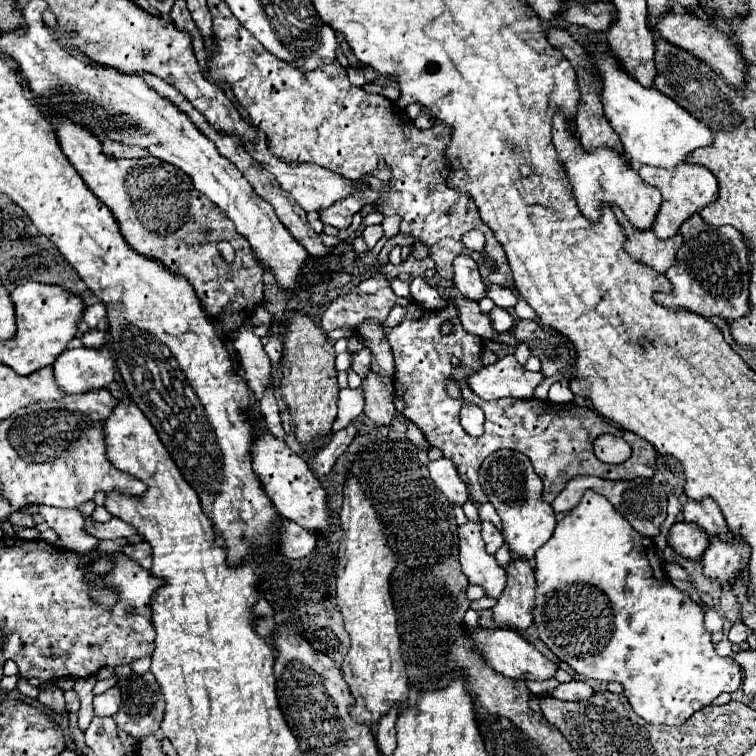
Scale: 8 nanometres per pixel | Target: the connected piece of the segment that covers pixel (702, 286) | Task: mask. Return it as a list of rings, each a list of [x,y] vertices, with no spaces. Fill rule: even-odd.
[[[699,215],[681,227],[683,247],[677,263],[665,273],[673,283],[671,295],[657,295],[657,303],[671,309],[687,309],[701,317],[735,321],[749,315],[749,249],[735,227],[709,227]]]

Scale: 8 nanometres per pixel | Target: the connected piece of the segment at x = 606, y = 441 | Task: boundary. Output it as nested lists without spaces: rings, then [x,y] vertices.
[[[599,435],[599,439],[593,443],[593,451],[603,463],[623,463],[631,457],[629,443],[615,435]]]

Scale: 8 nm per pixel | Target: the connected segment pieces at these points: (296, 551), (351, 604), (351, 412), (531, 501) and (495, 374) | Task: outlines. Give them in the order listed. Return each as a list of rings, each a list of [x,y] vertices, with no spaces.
[[[283,519],[277,541],[279,541],[279,555],[287,559],[301,559],[315,549],[317,537],[311,531],[303,529],[301,525]]]
[[[353,475],[347,479],[343,495],[343,507],[339,513],[343,537],[337,553],[337,607],[343,613],[345,629],[351,637],[351,649],[339,669],[355,699],[349,715],[357,723],[377,729],[379,719],[395,705],[403,707],[409,695],[409,681],[395,625],[395,607],[389,595],[389,575],[397,559],[393,559],[393,553],[387,547],[373,503],[365,499],[365,493]]]
[[[343,389],[339,395],[339,415],[333,423],[333,433],[337,429],[343,429],[351,423],[351,419],[357,419],[363,413],[363,391],[361,389]]]
[[[499,449],[481,463],[479,483],[503,521],[503,535],[509,549],[521,559],[533,559],[535,551],[553,535],[557,517],[553,507],[541,499],[543,483],[541,477],[533,471],[531,461],[523,453]]]
[[[515,355],[495,361],[493,365],[481,367],[477,373],[467,377],[469,389],[485,401],[499,397],[531,399],[533,389],[543,381],[541,373],[527,371]]]

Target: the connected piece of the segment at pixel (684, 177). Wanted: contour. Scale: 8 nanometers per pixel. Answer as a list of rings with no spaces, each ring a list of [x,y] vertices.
[[[683,163],[681,167],[677,167],[677,171],[665,171],[665,169],[655,169],[649,165],[641,165],[639,175],[643,179],[643,183],[653,185],[661,191],[663,195],[663,203],[661,203],[661,215],[657,215],[657,223],[653,225],[653,233],[659,239],[669,239],[673,235],[679,233],[679,227],[693,217],[695,213],[699,213],[703,207],[711,205],[717,201],[717,179],[715,175],[711,175],[711,171],[705,171],[705,167],[691,167],[689,163]]]

